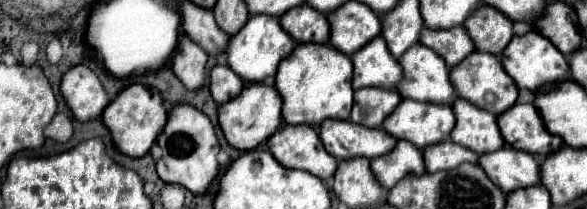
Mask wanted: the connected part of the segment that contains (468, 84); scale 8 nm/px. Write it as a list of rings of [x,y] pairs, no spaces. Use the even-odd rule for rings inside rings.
[[[473,51],[460,63],[460,67],[452,67],[452,81],[456,83],[456,93],[460,97],[468,99],[476,107],[486,109],[496,116],[502,115],[512,105],[516,105],[516,99],[518,99],[518,87],[514,79],[504,71],[500,59],[482,51]]]

